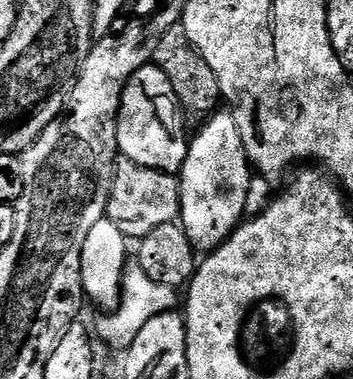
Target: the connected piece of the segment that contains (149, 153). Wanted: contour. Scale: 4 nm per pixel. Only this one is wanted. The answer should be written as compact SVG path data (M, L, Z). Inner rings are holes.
M149 65L135 71L127 81L122 104L123 119L116 124L119 154L131 163L155 171L179 172L186 161L190 135L184 132L186 119L166 73L155 65Z

